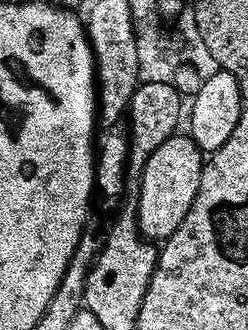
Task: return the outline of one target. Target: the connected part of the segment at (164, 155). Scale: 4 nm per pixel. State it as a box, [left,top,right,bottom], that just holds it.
[135,135,203,243]

